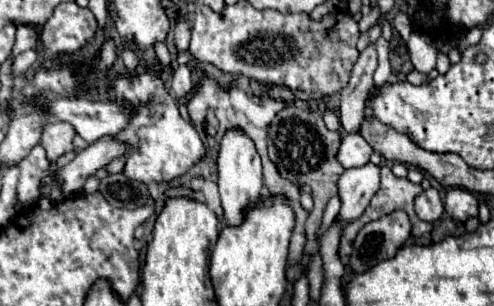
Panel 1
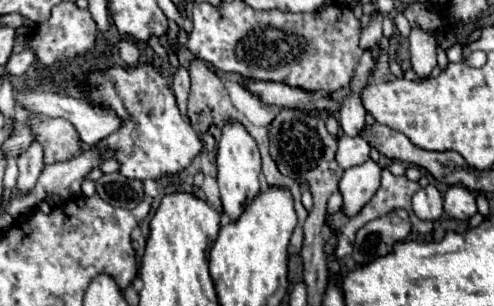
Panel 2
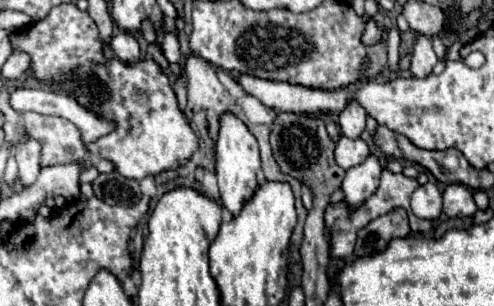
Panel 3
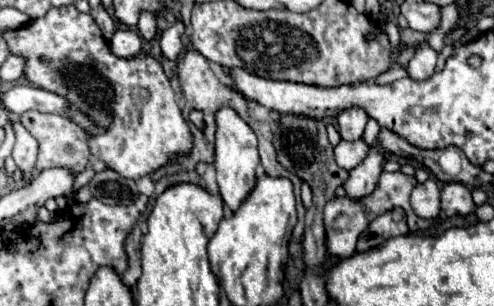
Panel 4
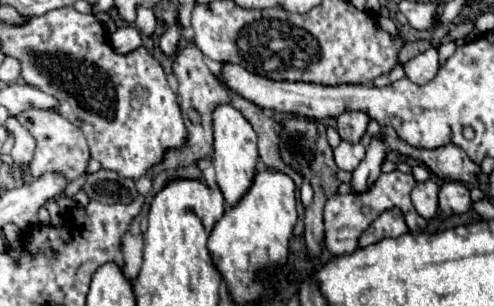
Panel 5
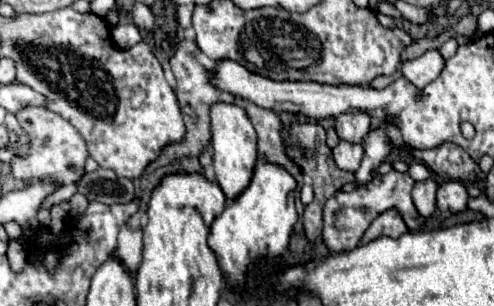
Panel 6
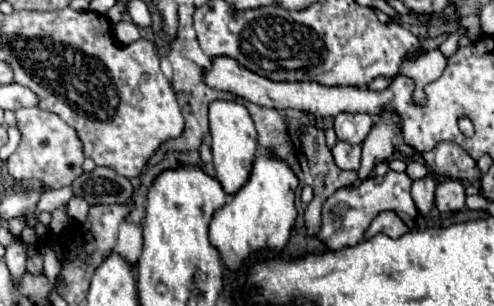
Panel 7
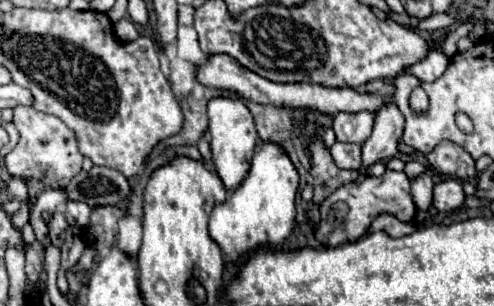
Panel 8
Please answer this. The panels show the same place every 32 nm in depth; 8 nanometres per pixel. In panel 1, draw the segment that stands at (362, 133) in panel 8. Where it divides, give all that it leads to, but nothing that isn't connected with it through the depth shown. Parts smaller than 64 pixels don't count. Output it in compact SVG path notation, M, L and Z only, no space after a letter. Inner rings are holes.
M368 46L362 50L358 62L354 64L348 86L342 90L340 100L340 124L346 134L360 132L364 122L364 100L372 88L372 74L376 70L376 48Z

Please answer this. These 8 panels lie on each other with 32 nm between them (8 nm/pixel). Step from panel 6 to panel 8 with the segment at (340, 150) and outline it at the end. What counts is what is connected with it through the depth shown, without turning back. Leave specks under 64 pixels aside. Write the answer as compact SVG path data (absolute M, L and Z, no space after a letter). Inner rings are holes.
M334 142L334 146L330 148L332 160L338 168L344 170L360 170L362 166L362 150L358 144L344 144L344 142Z

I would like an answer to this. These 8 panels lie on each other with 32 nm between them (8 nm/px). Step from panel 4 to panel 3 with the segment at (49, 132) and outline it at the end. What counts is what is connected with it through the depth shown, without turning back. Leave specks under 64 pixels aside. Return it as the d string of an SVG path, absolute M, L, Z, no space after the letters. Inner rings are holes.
M24 112L22 126L42 146L40 168L86 162L90 158L80 130L70 120L60 116L44 116L38 112Z

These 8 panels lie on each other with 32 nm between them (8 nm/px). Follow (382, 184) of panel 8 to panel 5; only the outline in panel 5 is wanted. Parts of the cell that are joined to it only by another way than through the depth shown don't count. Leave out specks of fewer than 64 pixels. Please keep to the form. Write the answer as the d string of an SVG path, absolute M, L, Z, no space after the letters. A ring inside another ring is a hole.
M394 170L390 174L380 174L378 180L364 192L348 192L348 194L330 196L324 206L324 244L326 244L326 248L336 256L354 252L360 234L372 224L372 220L376 216L380 216L388 208L402 210L410 232L424 230L426 220L416 212L416 208L412 206L412 200L410 200L410 192L412 192L414 184L416 184L416 180L412 178L412 174L402 174L402 172Z

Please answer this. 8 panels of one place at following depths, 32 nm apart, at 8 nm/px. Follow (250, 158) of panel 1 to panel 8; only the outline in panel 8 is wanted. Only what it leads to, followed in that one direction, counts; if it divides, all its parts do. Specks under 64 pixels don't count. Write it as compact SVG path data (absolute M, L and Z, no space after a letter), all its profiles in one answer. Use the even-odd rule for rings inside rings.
M212 98L208 102L208 132L210 132L210 148L212 160L218 176L224 180L228 190L240 184L240 176L248 172L248 160L252 158L252 148L256 148L256 126L248 106L240 98Z

